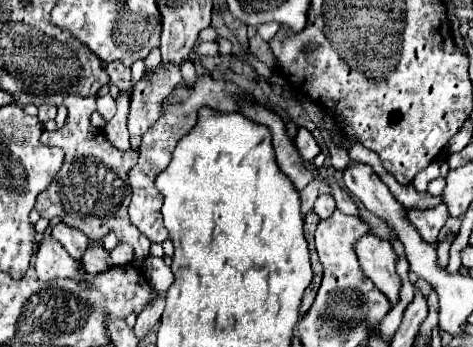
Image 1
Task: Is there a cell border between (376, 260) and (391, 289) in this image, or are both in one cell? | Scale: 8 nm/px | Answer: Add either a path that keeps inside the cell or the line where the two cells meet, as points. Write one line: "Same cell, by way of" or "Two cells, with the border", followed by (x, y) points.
Same cell, by way of (381, 275)

